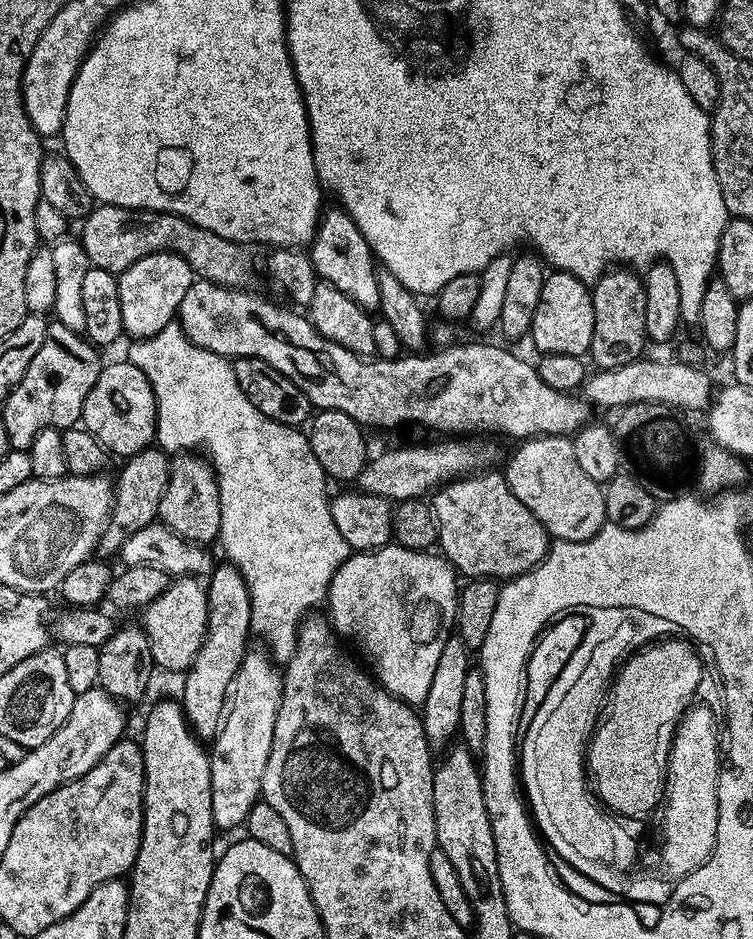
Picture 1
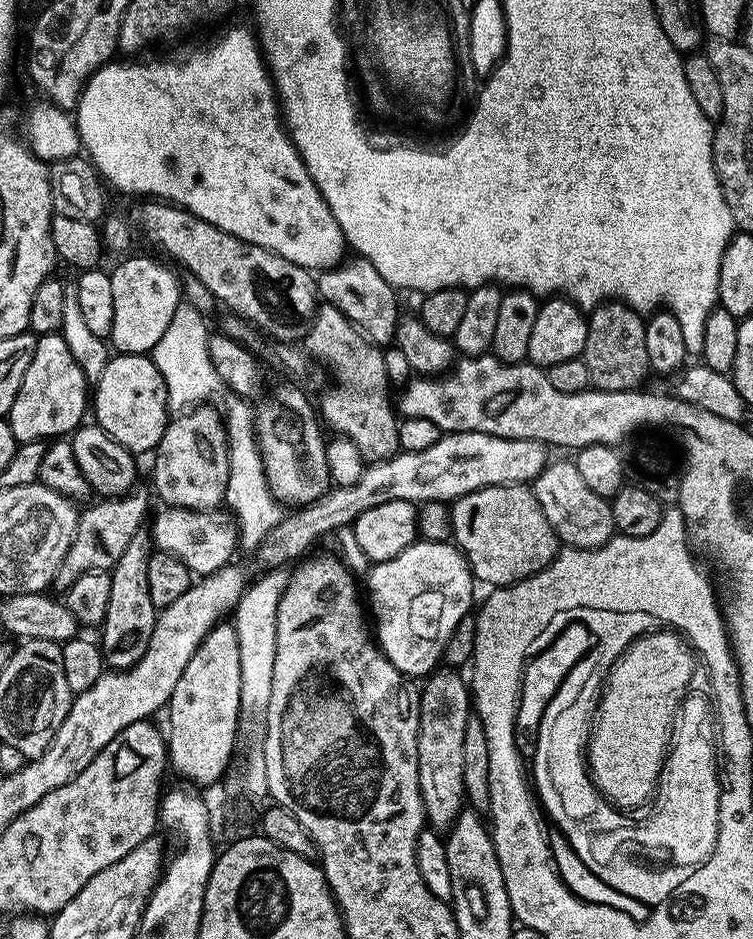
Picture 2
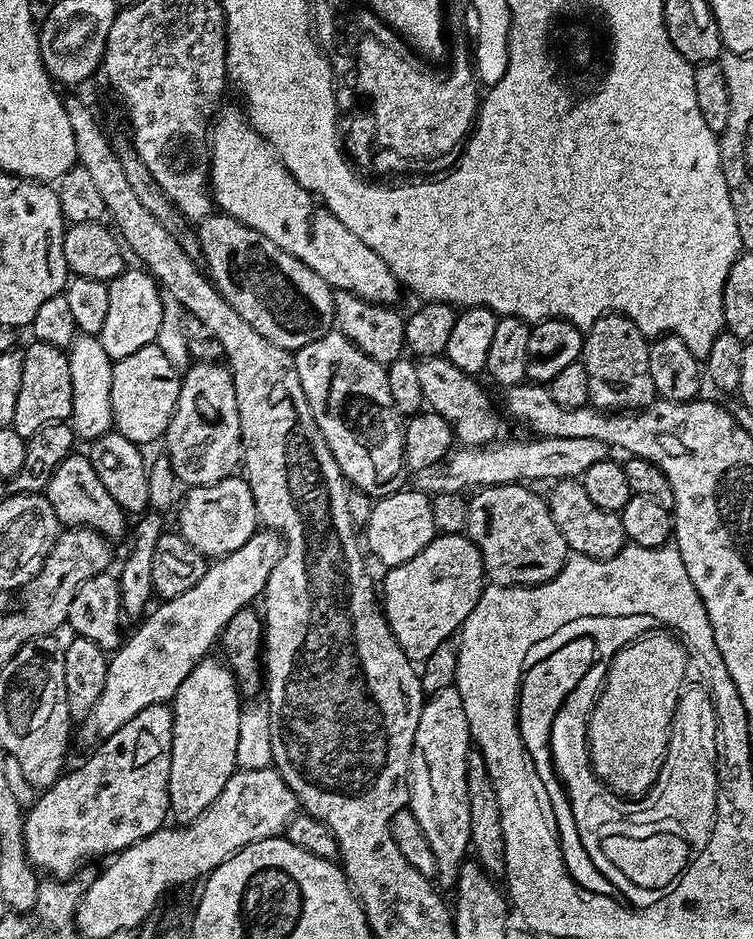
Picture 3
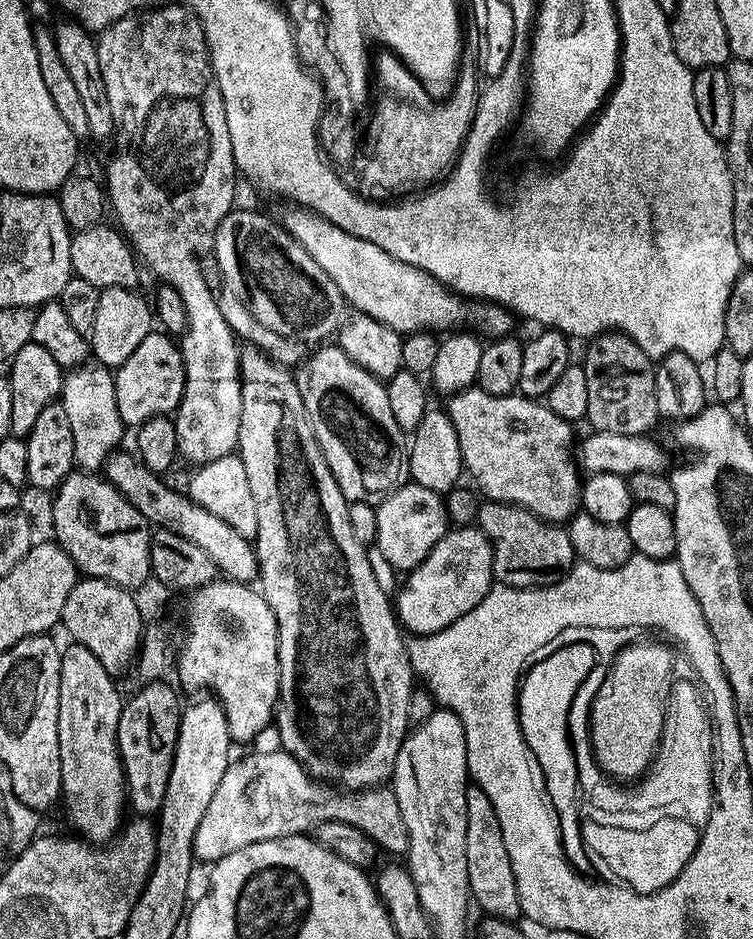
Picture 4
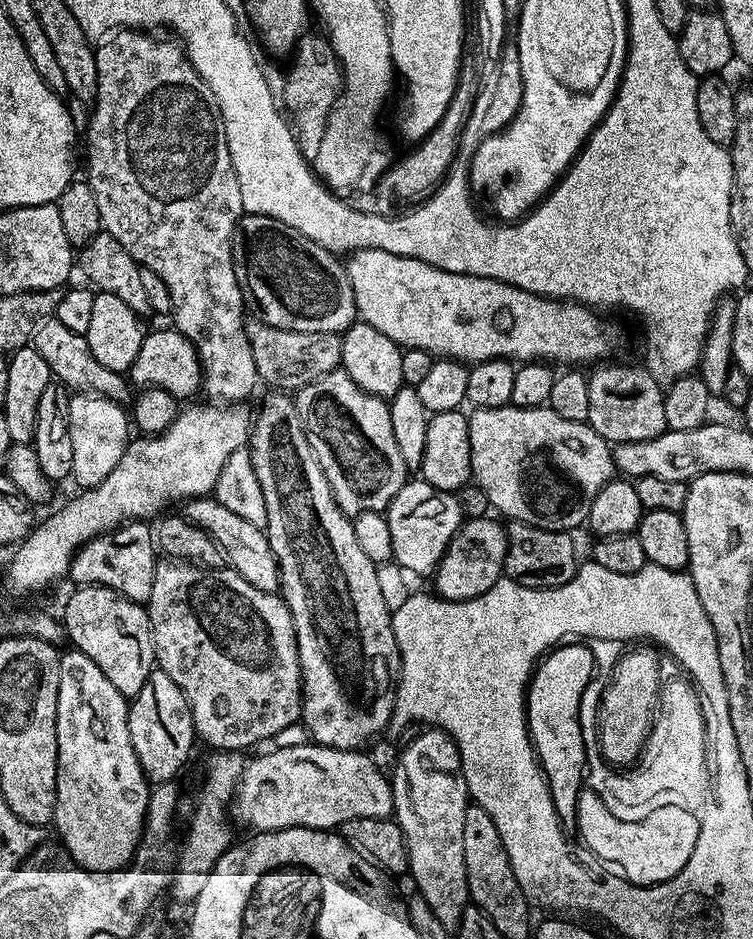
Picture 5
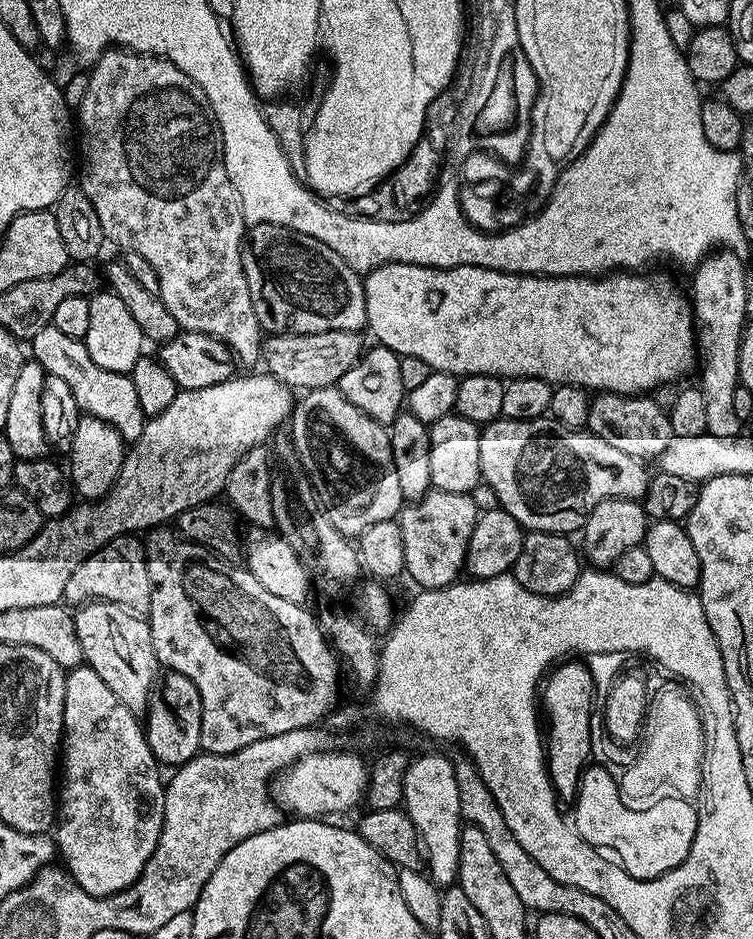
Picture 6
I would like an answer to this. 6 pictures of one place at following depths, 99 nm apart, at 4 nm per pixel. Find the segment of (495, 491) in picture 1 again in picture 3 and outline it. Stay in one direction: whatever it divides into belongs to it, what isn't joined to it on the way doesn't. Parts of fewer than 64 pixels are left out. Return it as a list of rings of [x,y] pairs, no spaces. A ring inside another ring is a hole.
[[[523,483],[495,484],[481,487],[471,493],[468,500],[467,537],[480,551],[484,563],[484,575],[489,581],[503,588],[533,588],[536,584],[550,582],[570,559],[570,549],[562,530],[554,526],[554,518],[543,495],[531,492]]]

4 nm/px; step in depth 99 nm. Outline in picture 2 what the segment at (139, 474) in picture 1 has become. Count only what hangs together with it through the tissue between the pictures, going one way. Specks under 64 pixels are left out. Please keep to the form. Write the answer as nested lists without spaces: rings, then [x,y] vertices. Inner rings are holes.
[[[140,486],[133,487],[131,492],[125,496],[115,498],[104,498],[100,504],[92,504],[88,509],[80,512],[78,526],[76,527],[76,537],[66,550],[66,558],[58,570],[54,584],[60,590],[67,590],[82,574],[87,572],[108,572],[122,558],[122,553],[126,550],[130,538],[140,528],[145,527],[148,516],[148,496],[140,489]],[[148,516],[148,517],[147,517]],[[144,519],[146,519],[144,521]]]

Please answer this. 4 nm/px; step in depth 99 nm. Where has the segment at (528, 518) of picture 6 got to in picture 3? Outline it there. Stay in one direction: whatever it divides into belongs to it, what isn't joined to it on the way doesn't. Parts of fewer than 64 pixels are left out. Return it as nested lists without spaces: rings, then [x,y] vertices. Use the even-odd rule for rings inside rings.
[[[444,355],[417,359],[416,369],[425,405],[442,418],[446,418],[455,439],[461,445],[491,445],[505,435],[505,417],[492,409],[492,400],[488,397],[487,390],[476,381],[479,379],[475,375],[458,370],[458,366],[454,366],[454,362],[450,362]]]

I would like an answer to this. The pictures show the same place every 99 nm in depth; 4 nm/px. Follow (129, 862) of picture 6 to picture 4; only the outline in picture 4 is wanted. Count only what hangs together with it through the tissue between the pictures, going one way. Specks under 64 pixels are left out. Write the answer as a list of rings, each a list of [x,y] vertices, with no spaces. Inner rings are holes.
[[[75,642],[69,643],[69,645],[69,648],[65,647],[60,653],[60,697],[58,698],[58,754],[62,762],[62,786],[60,787],[62,804],[63,807],[68,807],[68,816],[72,819],[73,826],[80,831],[77,833],[93,845],[100,846],[105,842],[111,841],[121,831],[122,821],[125,819],[126,781],[124,778],[124,764],[120,761],[120,747],[116,741],[118,738],[118,718],[122,707],[122,696],[120,700],[120,692],[116,689],[117,681],[105,670],[102,662],[98,662],[98,658],[94,658],[94,654],[90,654],[90,650],[86,650],[86,646]]]

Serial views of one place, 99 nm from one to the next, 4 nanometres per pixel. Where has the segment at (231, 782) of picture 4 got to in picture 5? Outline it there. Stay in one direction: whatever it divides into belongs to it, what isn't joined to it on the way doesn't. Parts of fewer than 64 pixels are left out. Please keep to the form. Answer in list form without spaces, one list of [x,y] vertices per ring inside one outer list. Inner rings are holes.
[[[315,742],[308,744],[292,744],[289,748],[276,748],[273,752],[268,752],[265,756],[256,756],[249,759],[244,766],[244,772],[240,776],[240,781],[236,787],[236,795],[232,798],[230,805],[231,815],[236,816],[236,820],[244,828],[253,828],[253,833],[277,832],[287,828],[318,828],[321,830],[336,830],[342,822],[350,822],[350,818],[382,818],[389,819],[393,815],[392,811],[392,782],[387,775],[380,773],[380,768],[365,753],[360,750],[342,750],[341,748],[327,748]]]

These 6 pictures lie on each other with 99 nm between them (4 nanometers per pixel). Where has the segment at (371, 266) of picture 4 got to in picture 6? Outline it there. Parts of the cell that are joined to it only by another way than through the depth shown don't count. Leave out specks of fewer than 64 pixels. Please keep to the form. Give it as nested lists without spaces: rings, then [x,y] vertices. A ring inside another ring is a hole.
[[[384,264],[381,268],[376,268],[373,272],[367,273],[363,277],[364,293],[366,294],[366,314],[368,322],[366,325],[367,331],[372,331],[377,336],[379,343],[383,347],[388,348],[397,356],[409,356],[410,358],[422,358],[422,362],[426,362],[426,366],[430,366],[433,372],[449,372],[451,376],[457,378],[462,376],[473,376],[474,374],[490,374],[491,376],[499,376],[501,378],[515,378],[517,376],[529,376],[530,378],[542,378],[548,381],[549,384],[555,386],[558,384],[577,384],[579,388],[587,388],[593,393],[599,394],[602,392],[617,392],[619,396],[638,396],[641,394],[651,393],[651,388],[660,388],[663,384],[672,384],[675,380],[680,380],[688,371],[695,369],[698,364],[698,329],[694,323],[694,313],[690,307],[689,301],[680,293],[680,288],[672,280],[667,280],[664,276],[644,276],[648,274],[637,274],[632,270],[613,270],[607,274],[594,276],[519,276],[513,272],[499,272],[498,270],[490,270],[482,266],[458,266],[457,268],[427,268],[426,266],[418,266],[417,264]]]

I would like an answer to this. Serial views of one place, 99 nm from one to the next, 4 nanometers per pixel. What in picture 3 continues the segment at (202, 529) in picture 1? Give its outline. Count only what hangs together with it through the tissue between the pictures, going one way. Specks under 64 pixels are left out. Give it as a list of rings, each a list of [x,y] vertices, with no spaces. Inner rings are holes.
[[[196,362],[183,373],[178,406],[162,437],[174,474],[181,485],[197,488],[222,482],[241,467],[238,398],[234,394],[232,373],[223,363]]]

